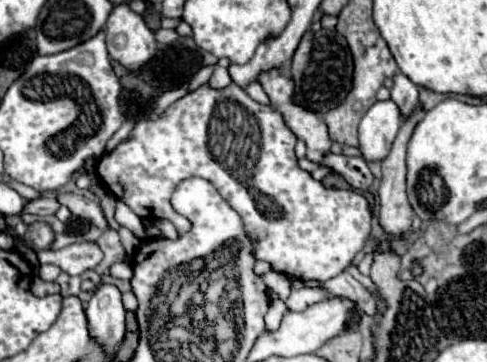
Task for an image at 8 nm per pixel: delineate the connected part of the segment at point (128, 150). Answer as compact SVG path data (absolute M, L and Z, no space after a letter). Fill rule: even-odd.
M204 84L204 86L200 86L196 92L186 94L184 98L180 98L178 102L174 102L158 120L150 122L148 118L140 118L138 124L136 124L136 128L132 130L130 138L132 138L132 140L124 142L124 144L120 144L120 146L116 146L110 154L106 154L106 156L100 160L100 164L98 164L98 174L100 174L102 182L106 184L106 188L108 188L118 200L126 202L134 214L138 214L140 218L146 218L146 220L154 220L154 218L158 218L158 220L170 220L170 222L176 226L178 234L186 234L186 232L190 230L190 220L188 220L188 218L182 218L178 212L174 212L174 208L170 206L170 194L174 192L174 188L176 188L176 184L178 184L180 180L192 178L192 176L200 176L200 178L212 182L212 186L220 192L220 196L240 214L242 224L244 224L244 230L246 230L248 238L254 242L254 256L256 256L256 260L266 260L266 262L272 266L274 272L284 272L284 274L288 274L288 276L292 274L290 278L298 278L298 280L320 280L320 276L336 276L338 272L342 272L342 270L346 270L346 268L350 266L352 258L364 248L364 244L366 244L366 240L368 240L368 236L370 236L370 204L368 204L368 200L366 200L364 196L356 194L354 190L328 190L322 182L314 180L310 172L302 170L302 168L298 166L298 158L296 158L296 154L294 154L294 144L296 144L298 138L296 138L294 132L286 126L282 114L280 114L278 110L270 108L270 106L262 106L262 104L254 102L240 86L230 84L230 86L224 88L224 90L214 90L214 88L210 88L210 86Z

